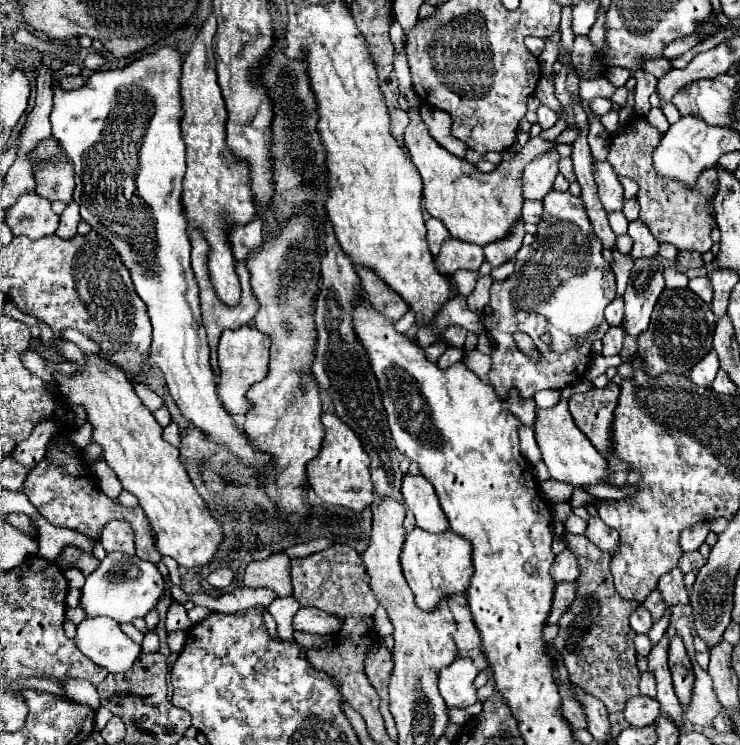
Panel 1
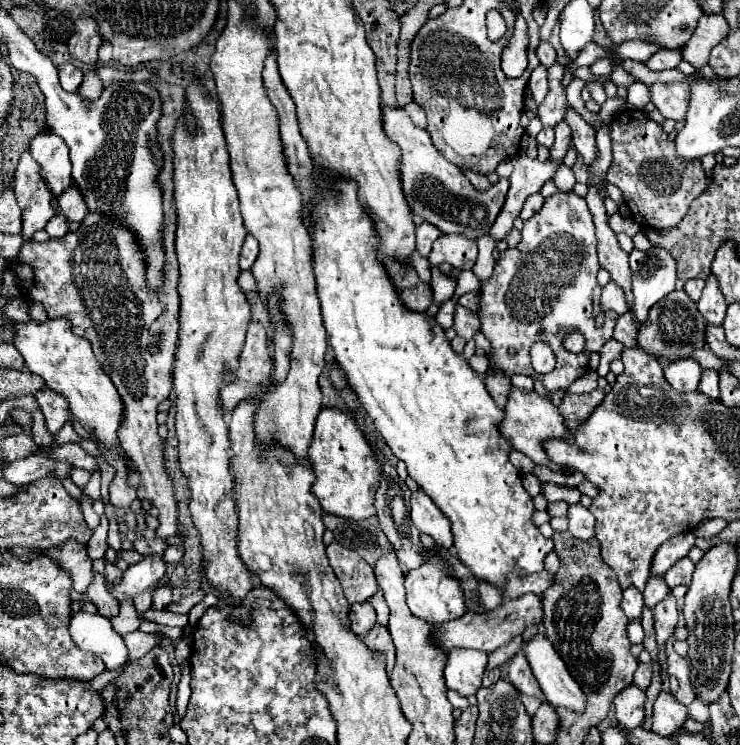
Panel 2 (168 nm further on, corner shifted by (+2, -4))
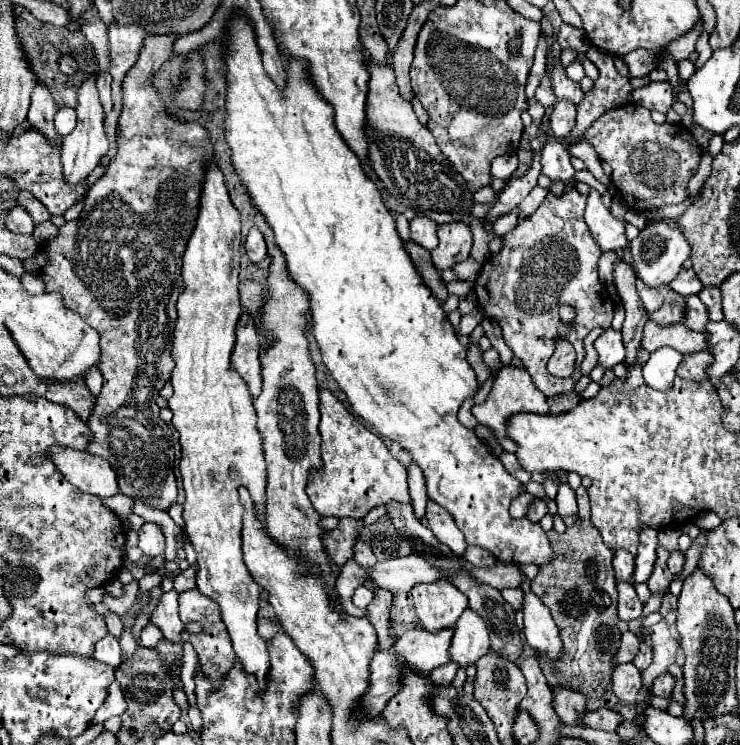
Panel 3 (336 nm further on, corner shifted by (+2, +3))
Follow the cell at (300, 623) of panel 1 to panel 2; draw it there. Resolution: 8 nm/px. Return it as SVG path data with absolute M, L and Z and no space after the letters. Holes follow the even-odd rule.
M368 601L354 603L352 611L350 611L350 619L352 619L352 631L356 635L364 635L364 633L368 633L374 627L376 611L374 611L374 607Z

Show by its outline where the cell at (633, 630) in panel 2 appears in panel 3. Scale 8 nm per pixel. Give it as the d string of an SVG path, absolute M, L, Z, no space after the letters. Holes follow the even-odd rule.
M618 584L618 618L630 622L642 616L642 602L638 600L632 584Z

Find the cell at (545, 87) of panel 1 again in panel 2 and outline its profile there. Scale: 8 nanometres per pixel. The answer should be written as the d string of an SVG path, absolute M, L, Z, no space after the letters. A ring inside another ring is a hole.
M560 121L554 127L554 133L556 133L556 141L554 141L554 147L550 151L550 159L564 159L568 147L570 147L570 139L572 139L572 133L570 133L568 123Z

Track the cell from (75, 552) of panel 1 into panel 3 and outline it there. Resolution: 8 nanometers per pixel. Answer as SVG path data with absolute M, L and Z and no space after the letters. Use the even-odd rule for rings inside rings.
M108 612L108 614L104 616L104 620L106 620L106 626L108 626L108 632L110 632L112 636L120 638L120 632L122 632L122 624L120 624L120 618L118 618L114 612Z

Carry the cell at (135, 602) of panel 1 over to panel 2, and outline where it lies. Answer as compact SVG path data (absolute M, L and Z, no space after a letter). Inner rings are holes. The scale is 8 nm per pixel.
M146 555L142 561L130 565L124 575L122 581L118 585L114 585L110 589L110 593L114 595L114 599L122 599L122 597L134 597L146 589L152 589L166 573L166 563L160 555Z

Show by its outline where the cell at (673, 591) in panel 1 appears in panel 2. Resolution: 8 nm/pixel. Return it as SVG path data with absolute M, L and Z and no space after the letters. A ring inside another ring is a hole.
M656 577L656 579L648 579L646 583L646 589L644 589L644 605L646 607L654 607L660 599L664 599L664 595L670 593L670 587L664 583L662 577Z

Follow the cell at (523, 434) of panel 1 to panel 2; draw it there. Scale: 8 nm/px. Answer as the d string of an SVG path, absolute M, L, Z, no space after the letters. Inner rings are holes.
M510 451L508 459L520 473L532 473L532 469L534 469L534 463L526 455L520 455L520 451Z

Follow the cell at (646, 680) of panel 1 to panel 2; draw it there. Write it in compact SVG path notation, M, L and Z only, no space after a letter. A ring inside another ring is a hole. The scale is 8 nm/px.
M638 663L638 669L634 673L634 685L638 685L640 689L646 689L650 685L650 677L652 677L652 669L646 663Z

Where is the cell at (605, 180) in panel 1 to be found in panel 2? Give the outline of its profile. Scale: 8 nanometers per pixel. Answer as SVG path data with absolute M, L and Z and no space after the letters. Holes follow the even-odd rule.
M570 105L566 107L564 121L572 129L572 143L574 143L576 151L582 155L584 163L590 165L596 159L596 143L594 143L596 133L594 133L594 129Z

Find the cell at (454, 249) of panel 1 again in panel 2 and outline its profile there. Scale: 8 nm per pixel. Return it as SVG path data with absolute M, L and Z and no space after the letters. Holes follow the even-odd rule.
M440 235L428 255L430 267L448 263L458 269L472 269L476 263L476 243L464 235Z

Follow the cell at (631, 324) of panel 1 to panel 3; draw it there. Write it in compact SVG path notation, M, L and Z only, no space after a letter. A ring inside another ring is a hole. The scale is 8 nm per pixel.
M656 222L648 224L632 242L630 242L630 252L634 260L634 268L638 278L648 286L648 288L658 288L664 284L670 284L676 274L682 270L684 260L690 256L690 246L680 234L678 226L670 222Z

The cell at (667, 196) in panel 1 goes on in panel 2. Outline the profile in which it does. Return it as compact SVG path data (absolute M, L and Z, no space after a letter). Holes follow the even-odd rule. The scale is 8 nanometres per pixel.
M624 109L624 113L618 113L610 123L610 139L614 159L606 181L620 187L634 221L652 229L668 229L680 223L696 195L708 187L700 161L680 159L674 141L644 111Z

